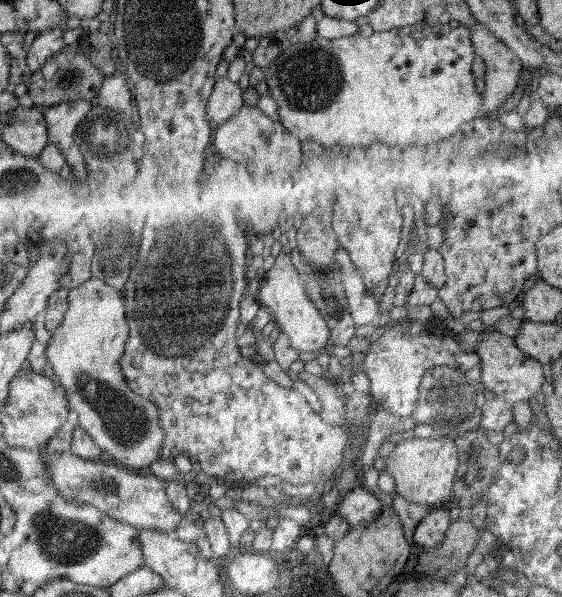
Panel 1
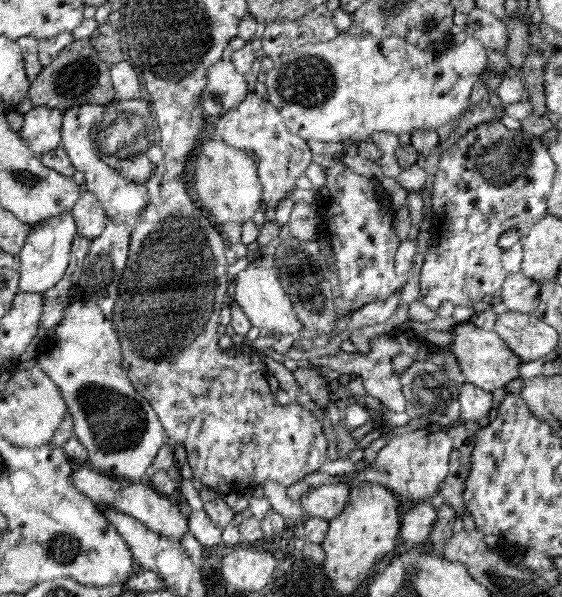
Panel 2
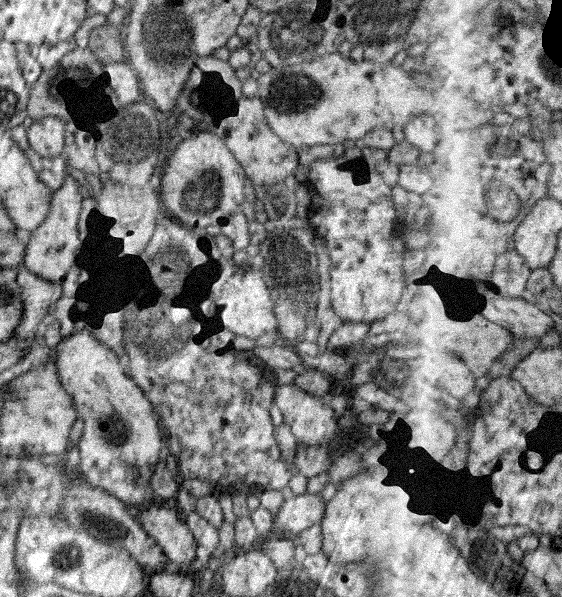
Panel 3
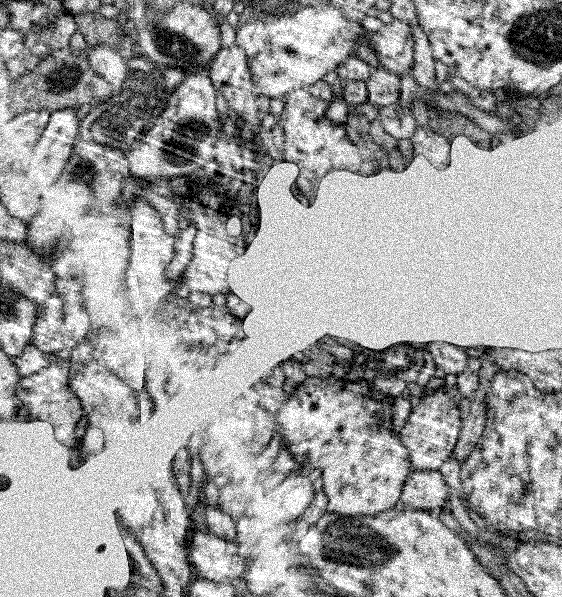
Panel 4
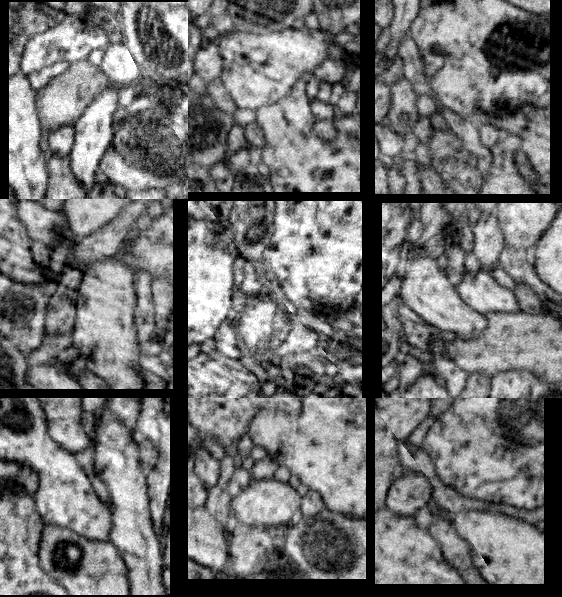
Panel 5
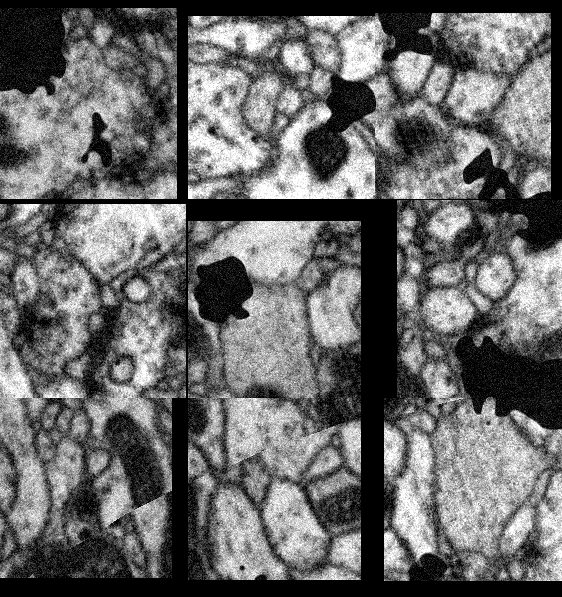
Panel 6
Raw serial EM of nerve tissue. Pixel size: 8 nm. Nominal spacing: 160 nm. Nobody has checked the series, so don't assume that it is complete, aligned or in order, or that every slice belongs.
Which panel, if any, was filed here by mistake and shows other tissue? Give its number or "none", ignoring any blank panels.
6

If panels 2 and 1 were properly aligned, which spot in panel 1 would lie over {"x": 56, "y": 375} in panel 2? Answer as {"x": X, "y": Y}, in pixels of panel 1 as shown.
{"x": 67, "y": 375}

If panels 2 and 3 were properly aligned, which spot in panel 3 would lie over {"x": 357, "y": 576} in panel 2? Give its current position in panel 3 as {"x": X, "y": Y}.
{"x": 358, "y": 586}

